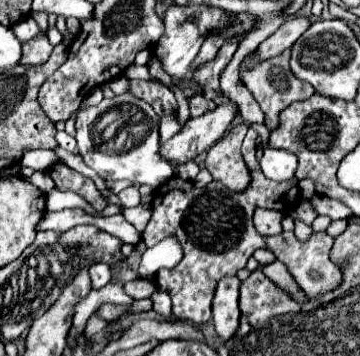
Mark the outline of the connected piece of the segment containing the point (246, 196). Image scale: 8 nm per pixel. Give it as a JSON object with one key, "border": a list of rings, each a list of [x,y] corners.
{"border":[[[249,129],[243,141],[243,159],[251,173],[251,183],[245,191],[229,191],[217,181],[211,181],[207,187],[197,189],[191,181],[173,177],[153,195],[153,215],[143,231],[143,241],[147,243],[147,247],[153,247],[165,237],[175,237],[183,247],[183,259],[163,281],[163,289],[171,295],[173,317],[177,321],[189,321],[195,325],[207,323],[211,319],[211,301],[217,281],[243,269],[253,251],[259,249],[259,239],[263,237],[251,223],[255,207],[289,211],[297,203],[297,179],[289,179],[283,183],[267,179],[259,169],[259,161],[255,159],[255,141],[257,133]]]}

